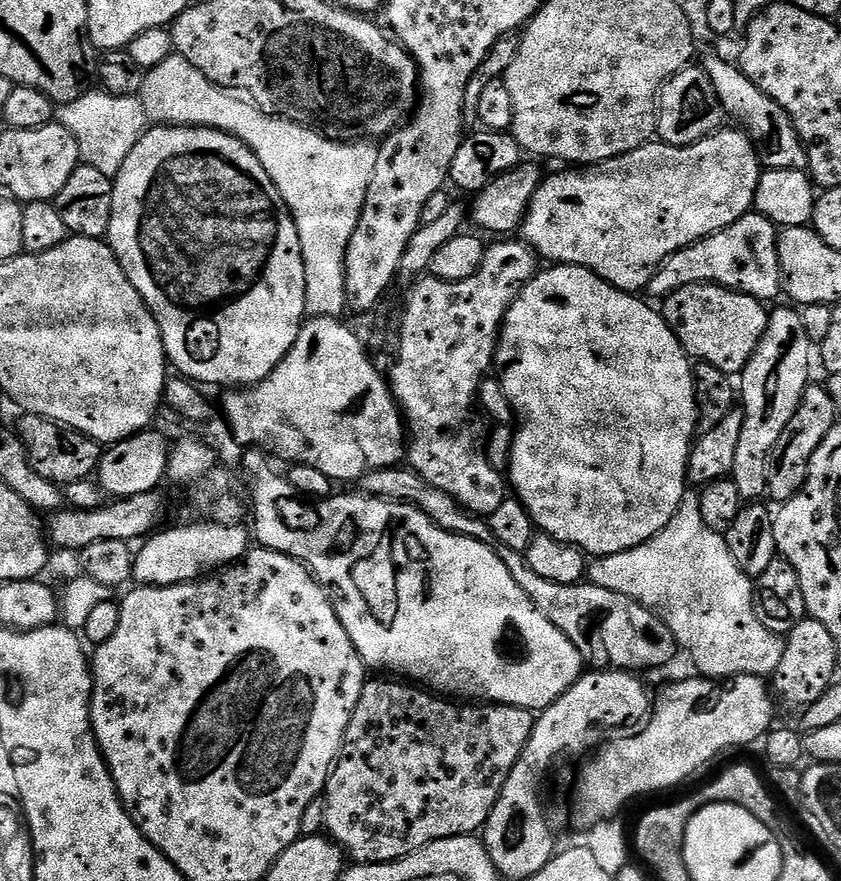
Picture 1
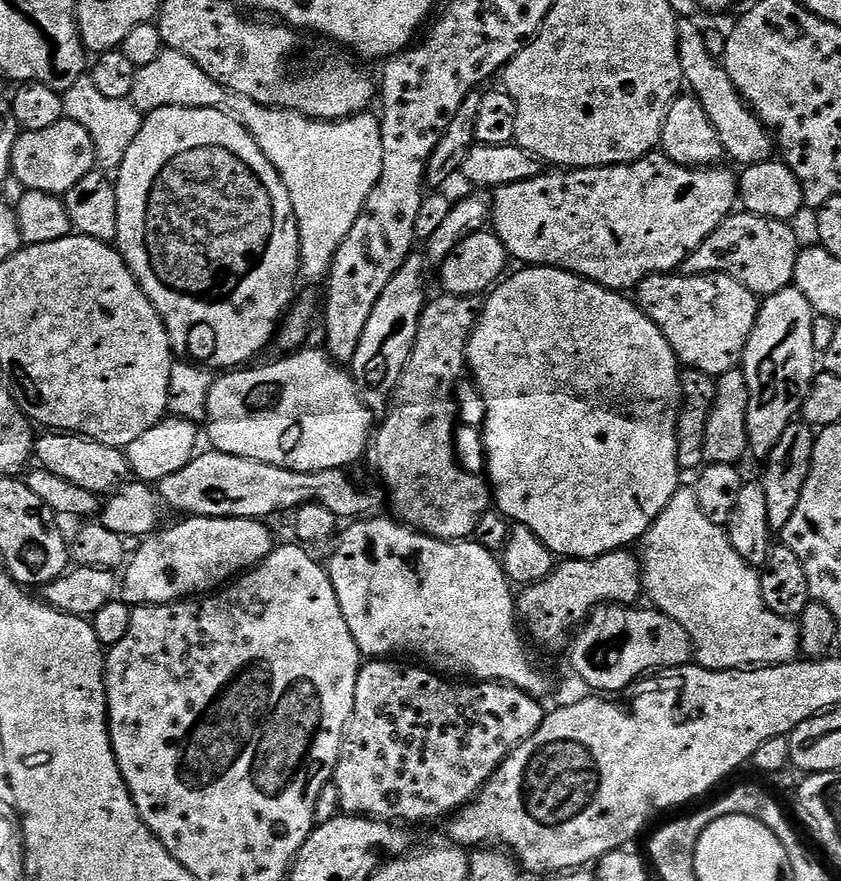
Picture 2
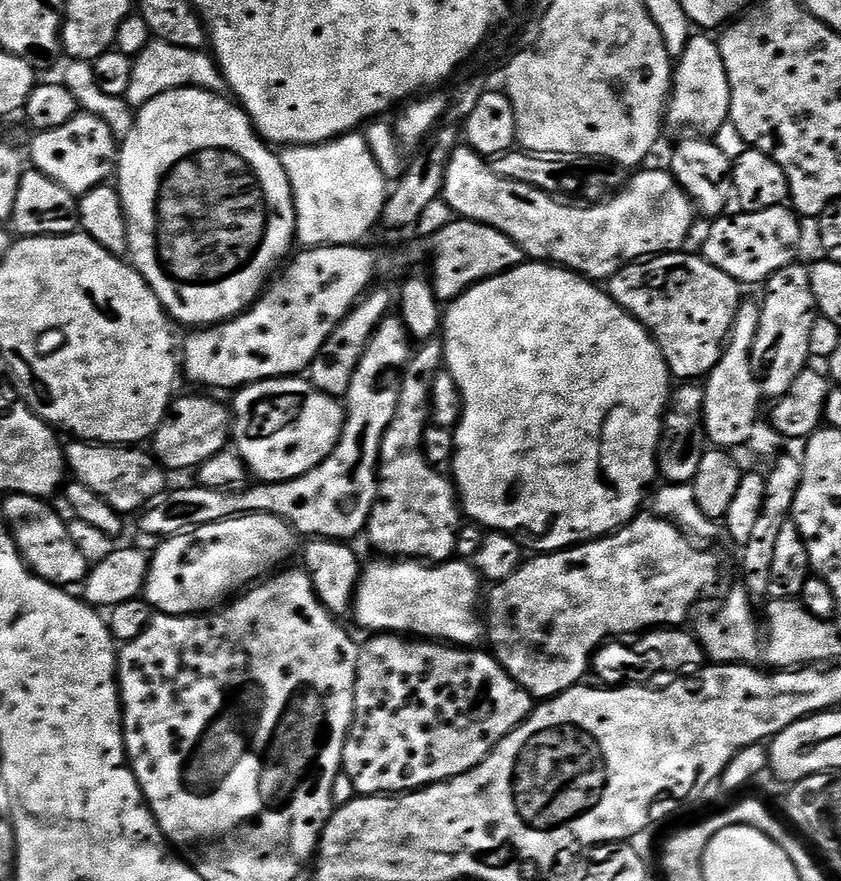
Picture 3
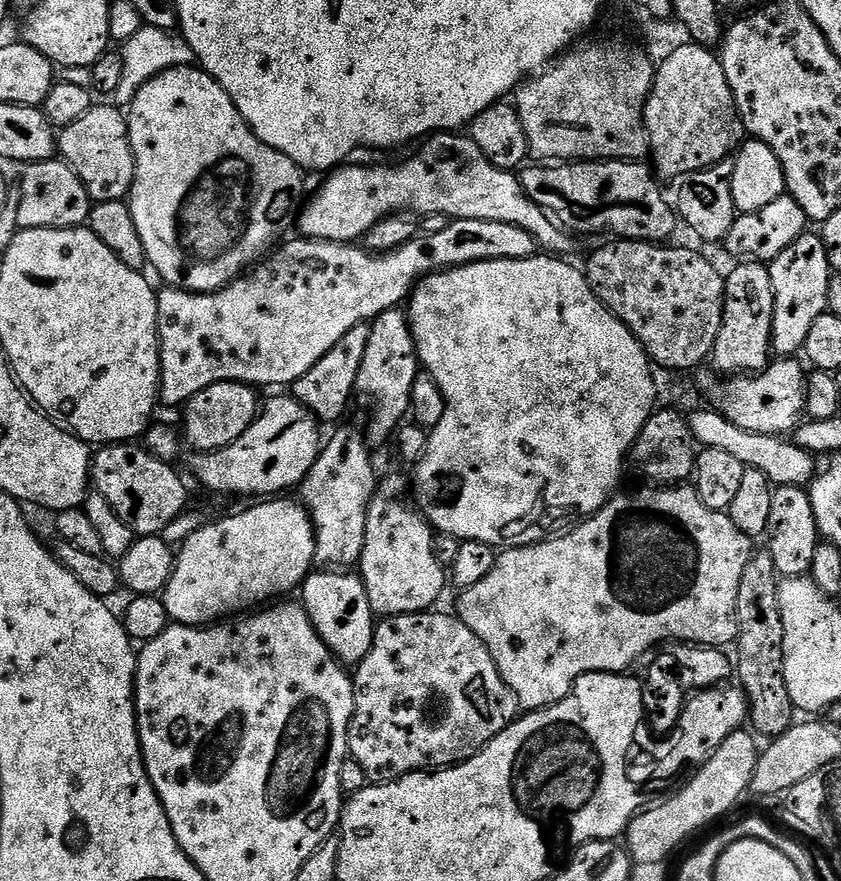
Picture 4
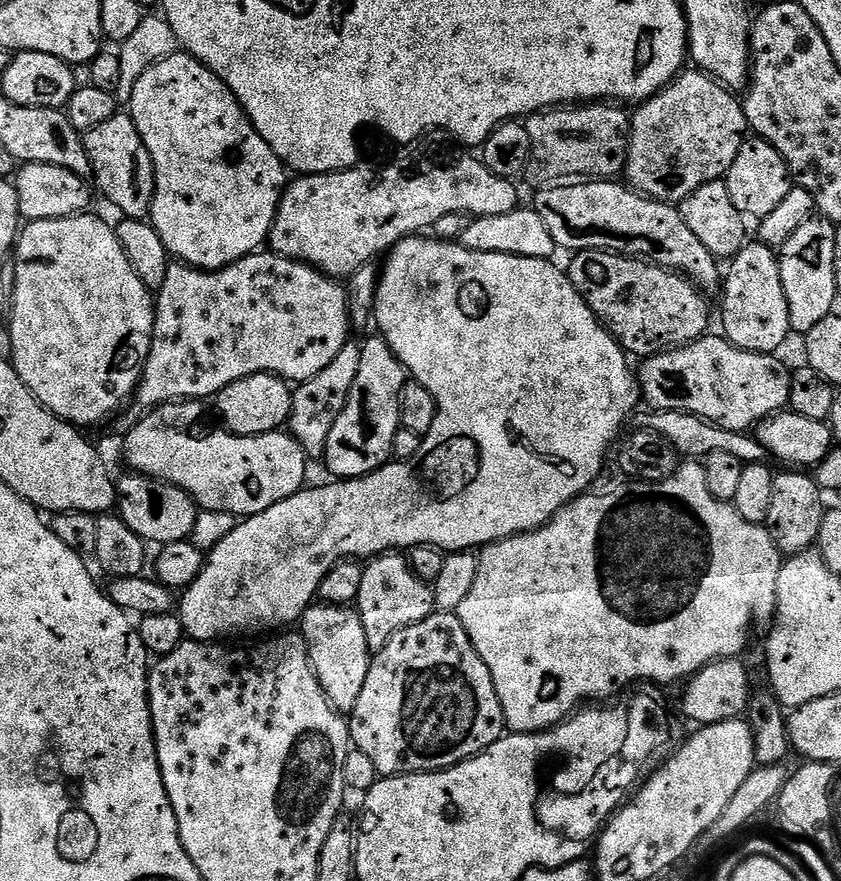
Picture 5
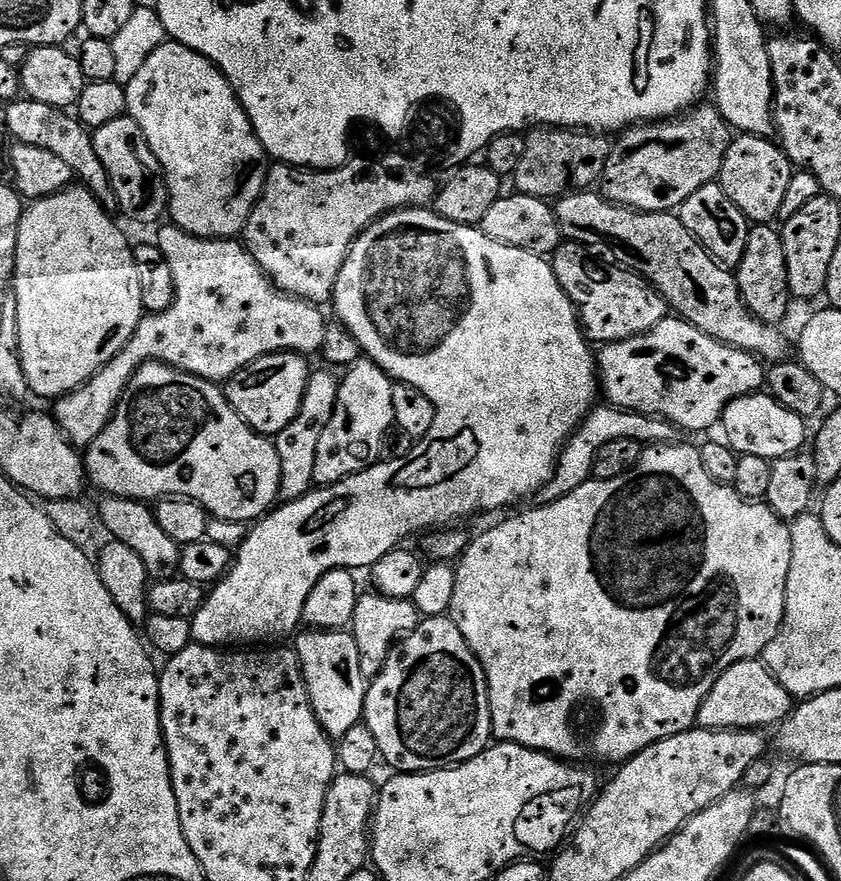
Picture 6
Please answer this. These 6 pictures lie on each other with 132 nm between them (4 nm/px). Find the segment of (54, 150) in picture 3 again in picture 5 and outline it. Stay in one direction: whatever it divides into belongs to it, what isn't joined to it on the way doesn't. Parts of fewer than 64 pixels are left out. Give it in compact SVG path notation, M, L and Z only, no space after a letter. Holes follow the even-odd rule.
M117 114L106 118L89 132L83 133L83 137L86 154L90 158L95 191L99 195L101 192L121 212L121 217L129 220L145 219L152 210L156 185L154 166L131 115Z

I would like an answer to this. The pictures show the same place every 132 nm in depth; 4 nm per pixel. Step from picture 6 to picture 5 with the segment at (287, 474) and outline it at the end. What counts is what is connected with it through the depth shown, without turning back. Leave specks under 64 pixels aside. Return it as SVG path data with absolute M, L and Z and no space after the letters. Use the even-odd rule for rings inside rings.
M349 342L338 350L334 362L324 370L318 370L314 378L301 380L295 385L292 394L292 409L288 415L287 431L302 446L305 457L323 457L326 442L330 438L330 430L334 430L334 422L338 422L338 414L342 414L342 406L346 406L346 398L350 386L354 386L354 377L358 375L360 361L360 344Z

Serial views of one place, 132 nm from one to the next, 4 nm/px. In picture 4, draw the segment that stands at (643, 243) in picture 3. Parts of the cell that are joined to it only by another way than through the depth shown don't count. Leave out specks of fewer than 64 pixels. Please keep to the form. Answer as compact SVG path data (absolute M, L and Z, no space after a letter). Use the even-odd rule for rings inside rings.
M437 132L420 146L397 168L388 164L372 164L367 168L364 164L349 163L335 169L327 177L329 180L309 198L308 205L301 212L299 209L299 235L310 240L351 244L363 238L385 216L409 211L447 216L452 220L506 222L526 230L549 253L568 254L564 252L571 250L573 237L526 194L519 175L491 164L471 135Z

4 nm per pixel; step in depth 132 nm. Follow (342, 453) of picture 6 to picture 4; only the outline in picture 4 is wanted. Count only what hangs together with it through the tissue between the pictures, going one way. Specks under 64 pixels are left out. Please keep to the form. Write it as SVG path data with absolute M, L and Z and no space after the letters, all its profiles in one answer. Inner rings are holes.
M400 308L386 310L370 324L370 342L366 342L366 354L358 370L356 392L364 395L372 403L372 417L366 427L369 445L384 444L393 439L394 433L405 423L412 403L410 390L414 388L414 378L422 370L420 358L416 354L416 343L407 315Z

